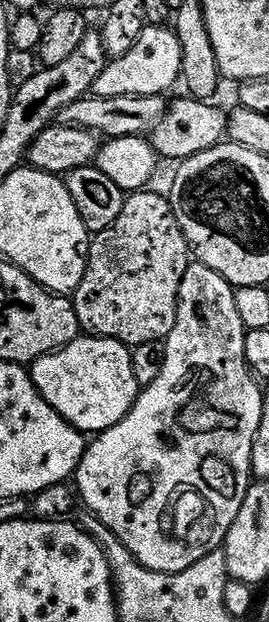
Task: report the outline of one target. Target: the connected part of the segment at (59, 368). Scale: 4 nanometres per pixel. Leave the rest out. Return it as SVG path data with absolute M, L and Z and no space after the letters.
M112 337L84 340L77 339L65 349L32 362L30 376L42 399L50 403L55 413L85 435L99 435L132 410L142 386L134 375L129 346Z

